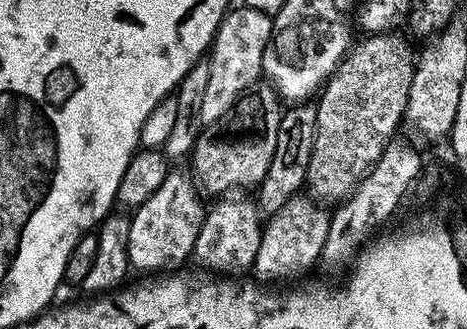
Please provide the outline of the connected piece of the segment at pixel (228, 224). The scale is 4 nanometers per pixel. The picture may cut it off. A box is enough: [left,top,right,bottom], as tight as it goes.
[191,199,263,272]

